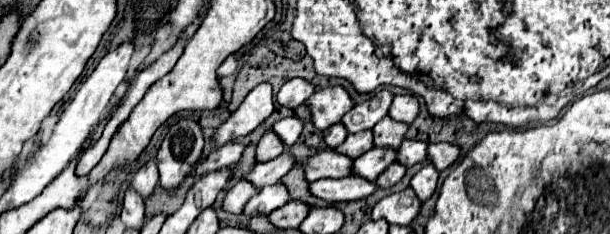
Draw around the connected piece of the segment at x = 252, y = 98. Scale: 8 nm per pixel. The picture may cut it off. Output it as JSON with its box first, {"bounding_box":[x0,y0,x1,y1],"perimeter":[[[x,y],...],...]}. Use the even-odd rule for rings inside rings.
{"bounding_box":[211,83,273,145],"perimeter":[[[261,83],[255,89],[249,91],[245,101],[239,105],[239,109],[215,131],[211,137],[213,145],[225,145],[235,141],[237,137],[249,135],[255,127],[259,127],[269,115],[273,113],[273,95],[271,95],[271,85]]]}

